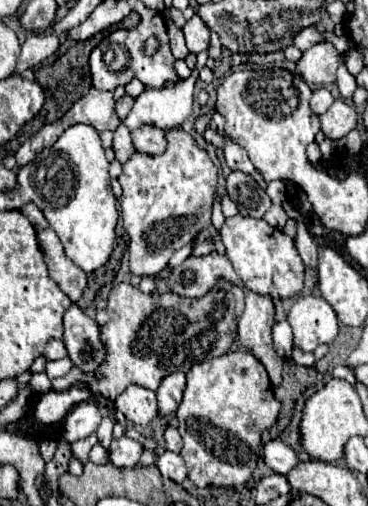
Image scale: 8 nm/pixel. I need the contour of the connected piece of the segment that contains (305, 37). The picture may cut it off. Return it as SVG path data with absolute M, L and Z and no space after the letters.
M304 27L304 29L300 29L296 33L294 47L298 47L300 51L306 51L306 49L310 49L312 45L316 45L320 41L322 41L322 37L320 37L320 33L314 27Z

